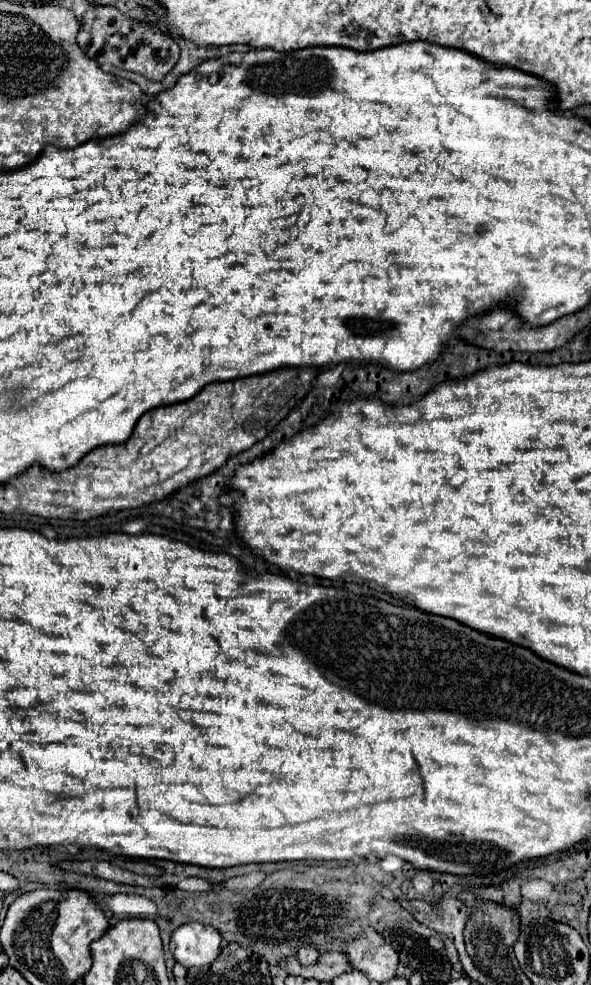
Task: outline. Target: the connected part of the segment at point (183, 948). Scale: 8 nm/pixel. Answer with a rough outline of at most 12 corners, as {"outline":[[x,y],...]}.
{"outline":[[187,923],[173,931],[177,963],[203,967],[221,953],[211,925]]}

